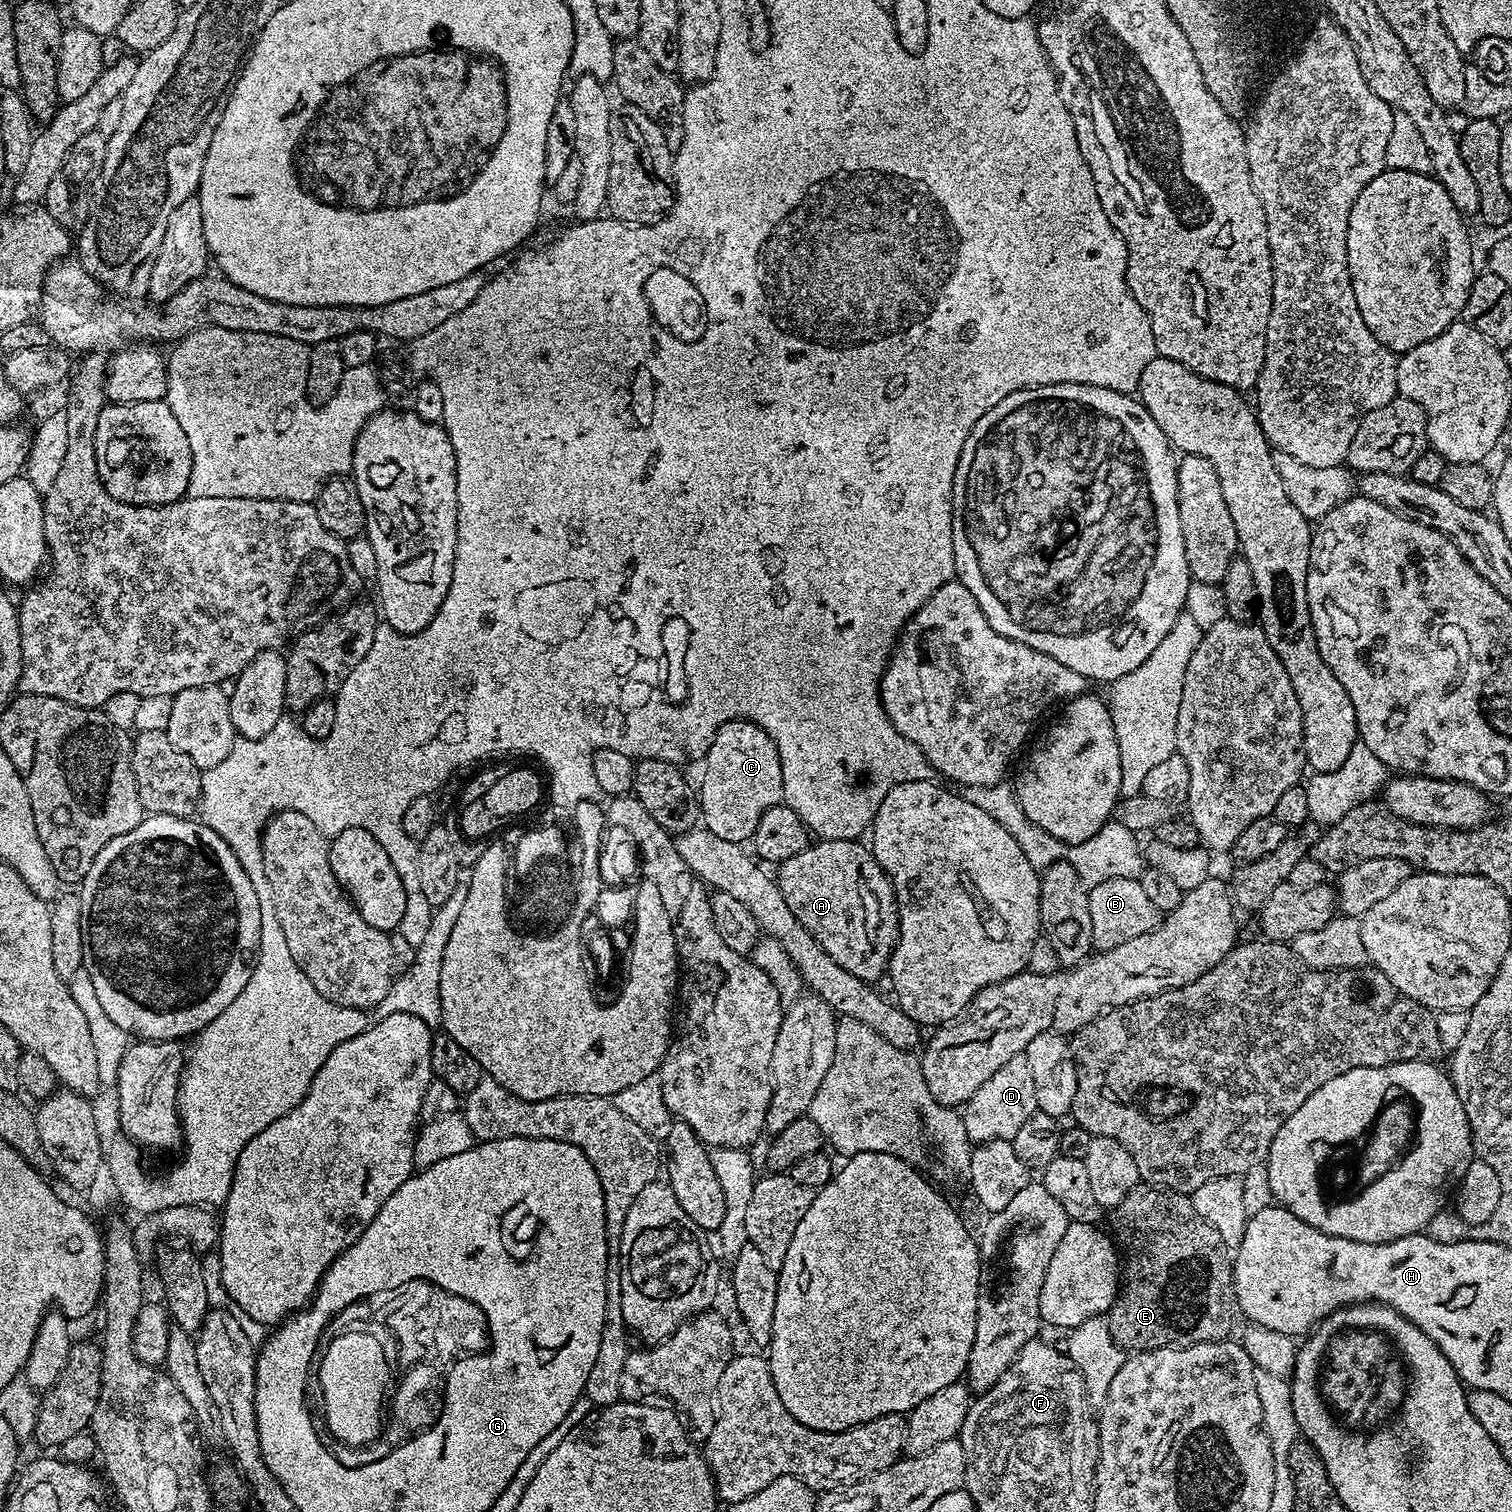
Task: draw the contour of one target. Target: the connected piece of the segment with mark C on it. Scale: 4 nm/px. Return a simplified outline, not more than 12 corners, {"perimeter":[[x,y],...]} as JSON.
{"perimeter":[[731,720],[698,784],[703,827],[751,841],[784,799],[777,741]]}

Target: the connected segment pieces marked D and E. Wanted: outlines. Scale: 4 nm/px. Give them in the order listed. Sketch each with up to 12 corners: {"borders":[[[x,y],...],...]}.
{"borders":[[[1024,1054],[963,1105],[973,1145],[1012,1140],[1036,1113]],[[1183,1192],[1111,1209],[1131,1354],[1232,1328],[1233,1261]]]}

